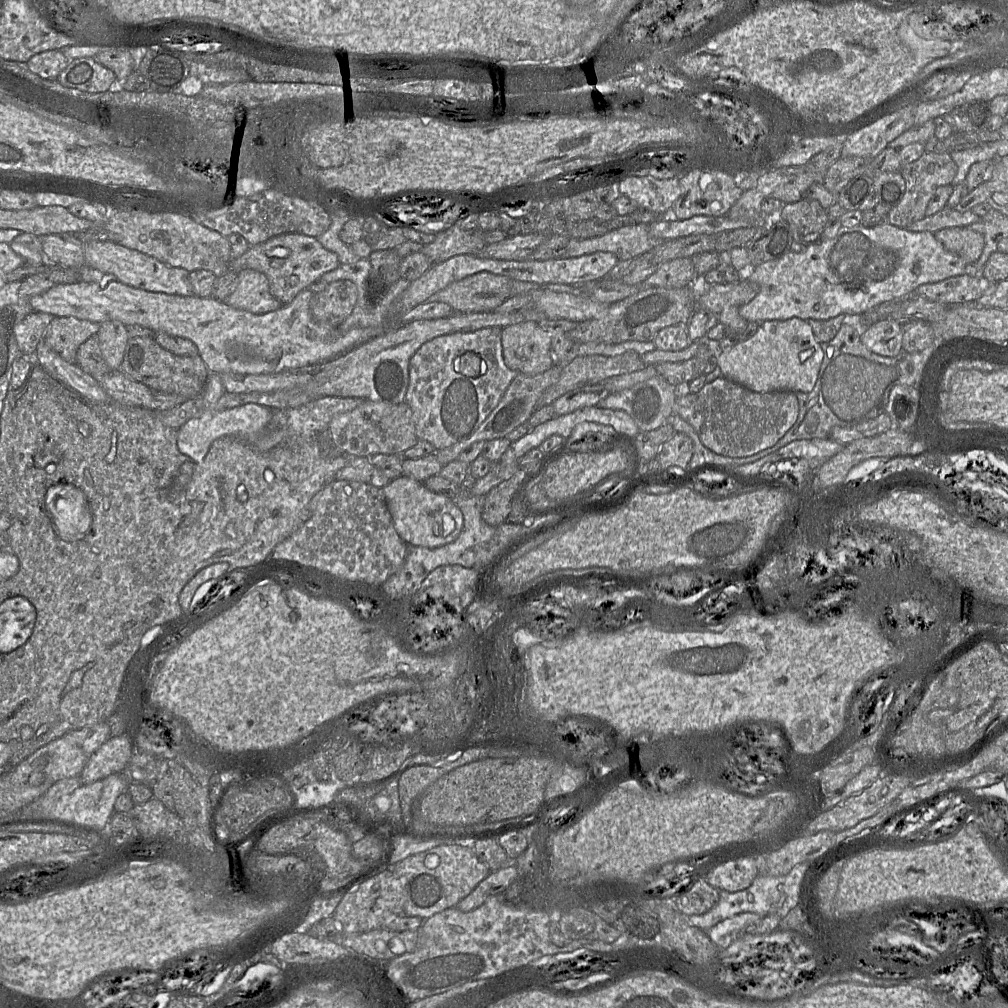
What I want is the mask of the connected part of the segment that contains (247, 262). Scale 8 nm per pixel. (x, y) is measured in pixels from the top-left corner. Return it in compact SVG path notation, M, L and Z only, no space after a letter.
M283 233L251 246L242 256L233 260L231 270L253 269L264 273L269 280L271 293L285 305L324 273L339 265L338 256L324 248L316 237L301 233Z

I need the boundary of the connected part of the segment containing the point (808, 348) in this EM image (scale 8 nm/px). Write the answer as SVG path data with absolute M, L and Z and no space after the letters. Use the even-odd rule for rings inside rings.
M791 318L760 323L753 336L719 354L718 367L723 377L753 392L809 393L815 387L823 359L824 351L810 324L800 318Z

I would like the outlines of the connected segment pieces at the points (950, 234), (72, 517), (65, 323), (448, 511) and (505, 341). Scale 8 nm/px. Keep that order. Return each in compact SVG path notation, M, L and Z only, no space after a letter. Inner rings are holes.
M967 227L944 228L934 235L948 251L962 258L968 267L978 261L984 250L983 235Z
M59 481L46 492L48 504L56 525L76 524L85 517L85 494L73 484Z
M73 316L55 317L44 334L44 342L64 360L75 363L80 346L96 335L100 326Z
M400 476L382 488L394 527L408 546L437 548L455 541L464 527L459 507L449 496L429 490L423 482Z
M537 321L502 328L502 348L506 365L519 374L536 375L554 365L550 334Z

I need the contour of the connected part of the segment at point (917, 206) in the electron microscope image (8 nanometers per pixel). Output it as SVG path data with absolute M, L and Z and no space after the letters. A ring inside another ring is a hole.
M924 152L916 161L904 165L900 171L905 183L906 190L900 203L889 211L889 223L898 228L906 228L910 224L926 217L926 209L930 199L940 186L951 185L958 167L950 153Z

